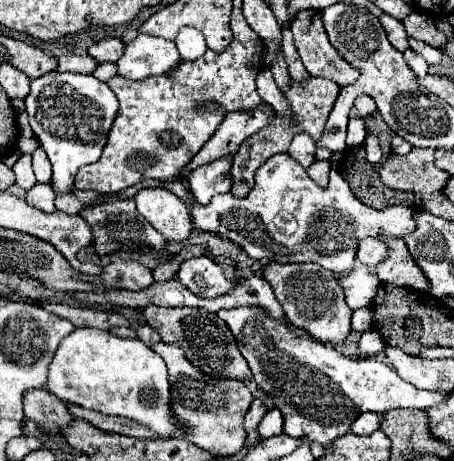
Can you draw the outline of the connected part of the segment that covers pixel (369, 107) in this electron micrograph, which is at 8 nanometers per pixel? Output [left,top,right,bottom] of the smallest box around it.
[354,96,376,118]

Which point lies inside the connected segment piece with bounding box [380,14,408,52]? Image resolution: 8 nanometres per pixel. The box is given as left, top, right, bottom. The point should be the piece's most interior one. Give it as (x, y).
(397, 35)

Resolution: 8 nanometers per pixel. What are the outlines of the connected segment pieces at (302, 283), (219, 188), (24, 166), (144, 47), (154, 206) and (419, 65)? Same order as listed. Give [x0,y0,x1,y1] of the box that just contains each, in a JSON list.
[[262,262,352,344],[188,154,234,204],[14,154,36,190],[118,34,180,80],[134,188,192,242],[404,48,428,76]]

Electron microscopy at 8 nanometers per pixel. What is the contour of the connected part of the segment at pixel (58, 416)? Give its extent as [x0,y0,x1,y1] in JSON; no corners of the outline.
[24,388,72,436]

